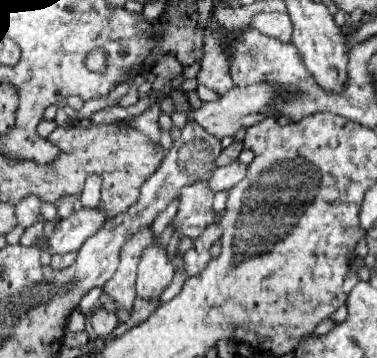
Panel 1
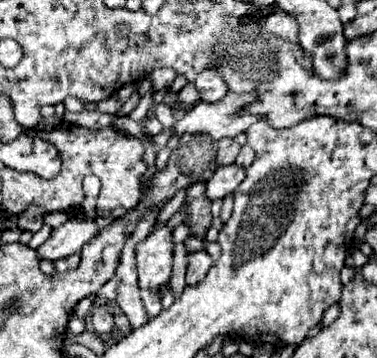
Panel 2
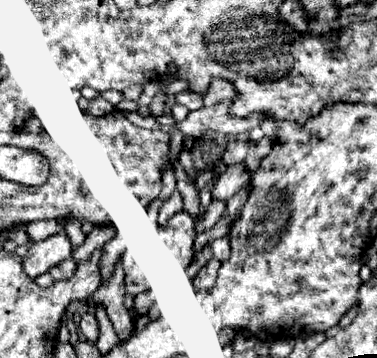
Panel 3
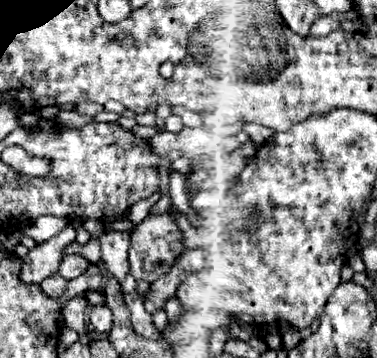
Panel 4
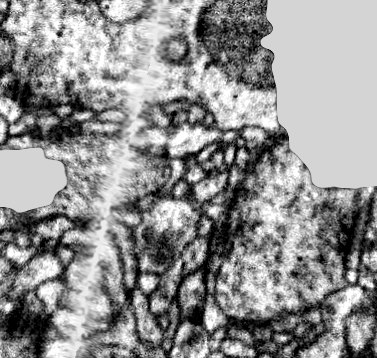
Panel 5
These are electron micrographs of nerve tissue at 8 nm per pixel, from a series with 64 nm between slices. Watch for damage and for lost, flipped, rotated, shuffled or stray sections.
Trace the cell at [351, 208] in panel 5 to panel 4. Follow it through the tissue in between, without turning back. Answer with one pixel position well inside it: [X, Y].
[303, 192]

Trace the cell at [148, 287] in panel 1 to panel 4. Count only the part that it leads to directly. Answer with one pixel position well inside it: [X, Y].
[154, 245]

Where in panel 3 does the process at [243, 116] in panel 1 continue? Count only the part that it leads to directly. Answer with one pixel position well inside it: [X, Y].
[209, 120]

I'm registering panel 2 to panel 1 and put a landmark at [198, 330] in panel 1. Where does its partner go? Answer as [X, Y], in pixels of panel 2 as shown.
[199, 331]

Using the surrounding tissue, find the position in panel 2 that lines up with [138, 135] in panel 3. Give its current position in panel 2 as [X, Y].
[121, 145]

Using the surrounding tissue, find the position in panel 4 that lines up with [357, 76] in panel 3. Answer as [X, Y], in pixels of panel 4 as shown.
[342, 81]

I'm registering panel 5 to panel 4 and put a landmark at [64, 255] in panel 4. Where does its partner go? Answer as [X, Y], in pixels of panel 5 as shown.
[71, 256]

